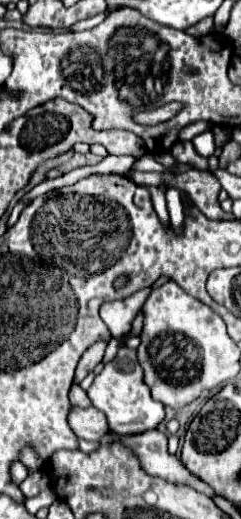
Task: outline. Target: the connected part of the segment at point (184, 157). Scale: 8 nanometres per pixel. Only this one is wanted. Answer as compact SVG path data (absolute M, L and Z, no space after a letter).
M176 142L176 144L170 148L170 154L172 154L178 162L192 164L192 166L198 168L198 170L206 170L206 168L208 168L208 160L196 152L196 148L194 148L192 142Z

